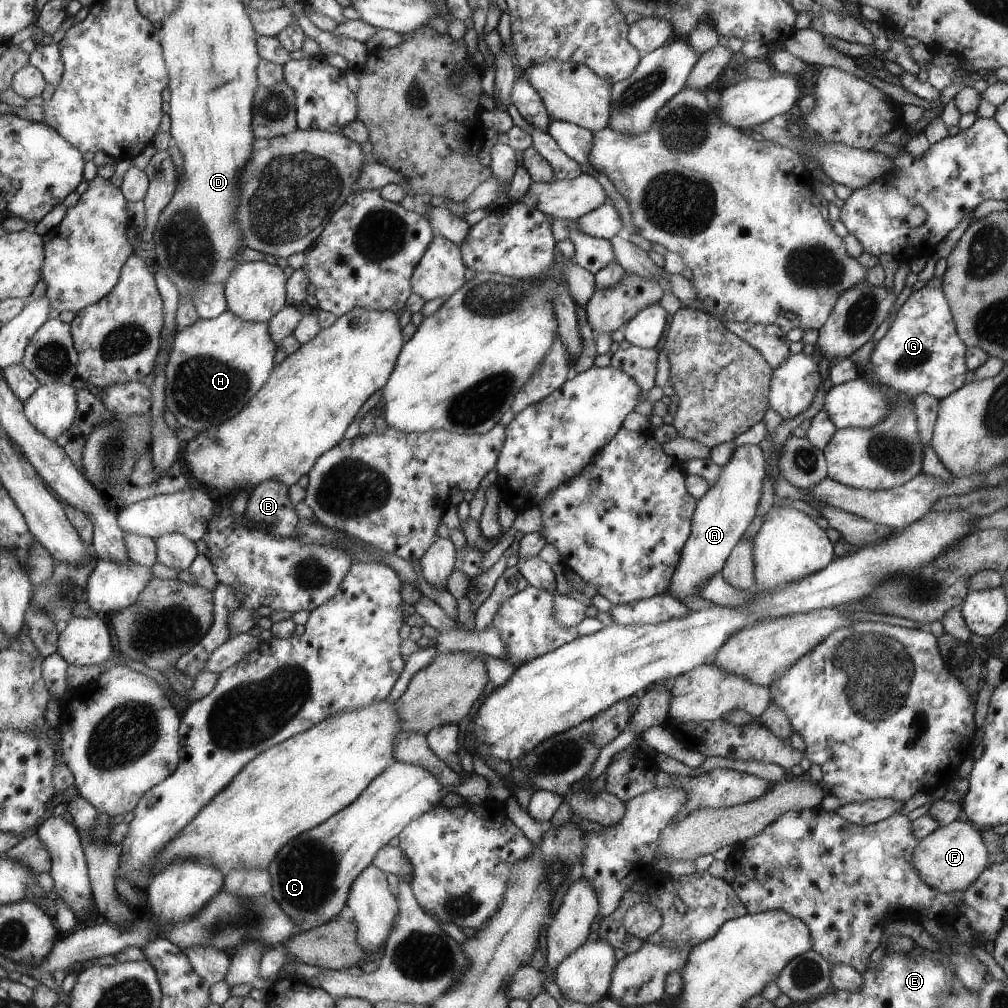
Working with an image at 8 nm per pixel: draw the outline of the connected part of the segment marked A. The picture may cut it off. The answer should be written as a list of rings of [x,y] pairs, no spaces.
[[[749,443],[737,446],[731,461],[722,468],[719,482],[698,500],[691,536],[683,546],[682,557],[671,578],[668,594],[679,601],[686,596],[697,596],[705,583],[722,572],[727,558],[743,538],[758,510],[762,478],[768,470],[765,452],[758,445]]]

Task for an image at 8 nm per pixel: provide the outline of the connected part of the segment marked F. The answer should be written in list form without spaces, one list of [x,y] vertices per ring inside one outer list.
[[[956,819],[920,840],[915,846],[912,862],[928,886],[943,893],[964,892],[989,865],[988,847],[970,821]]]

